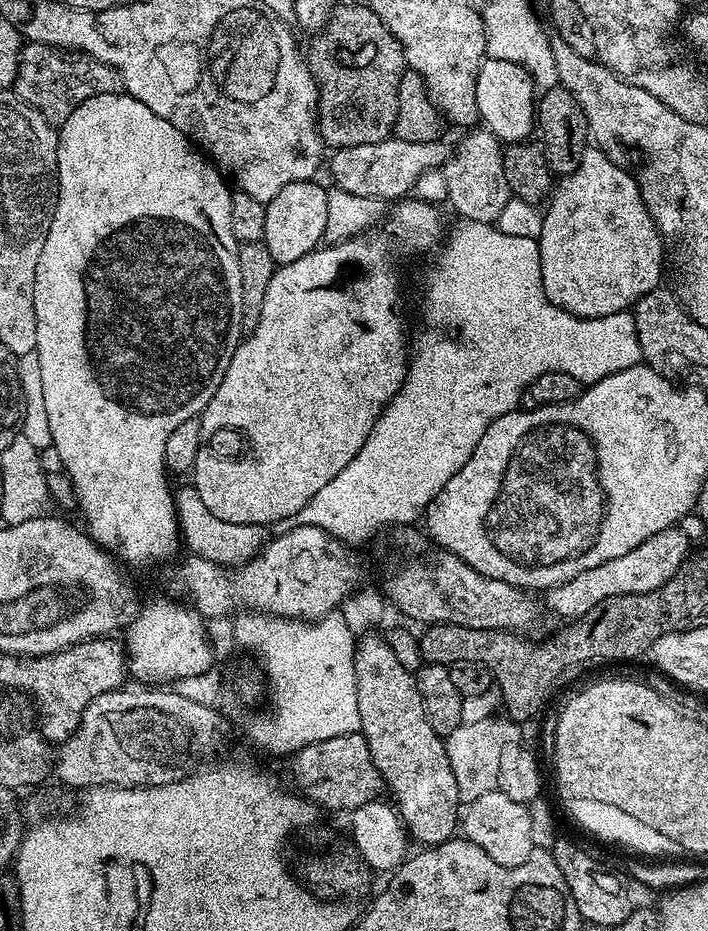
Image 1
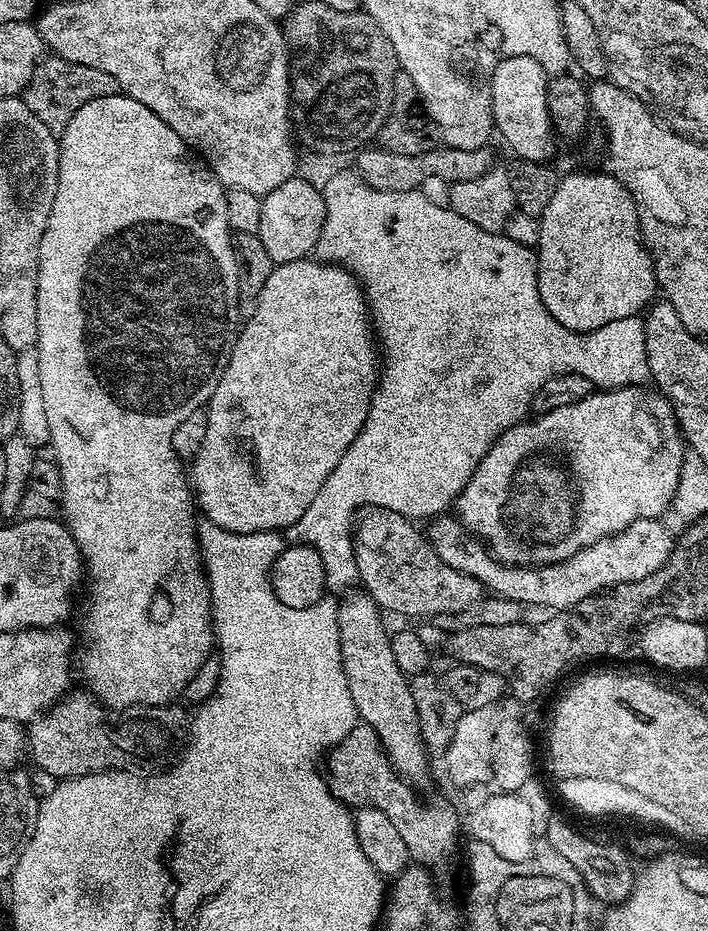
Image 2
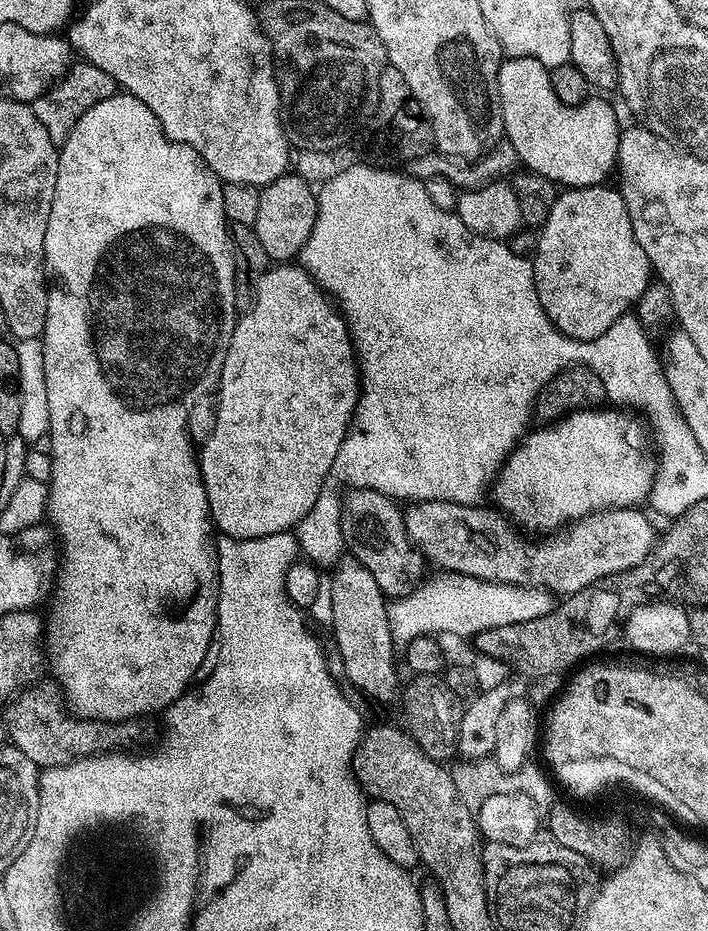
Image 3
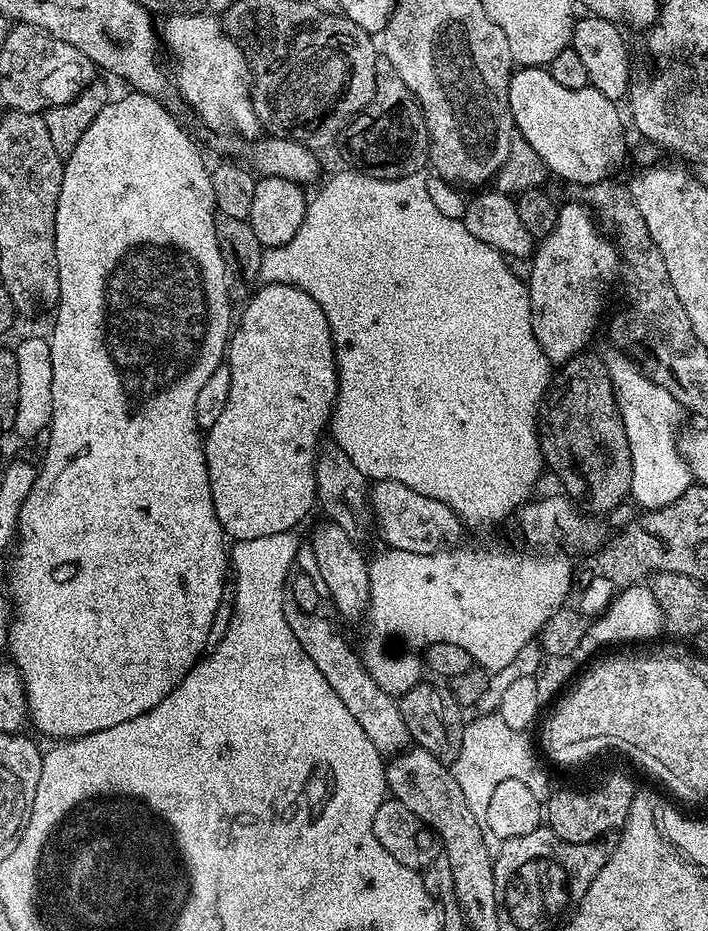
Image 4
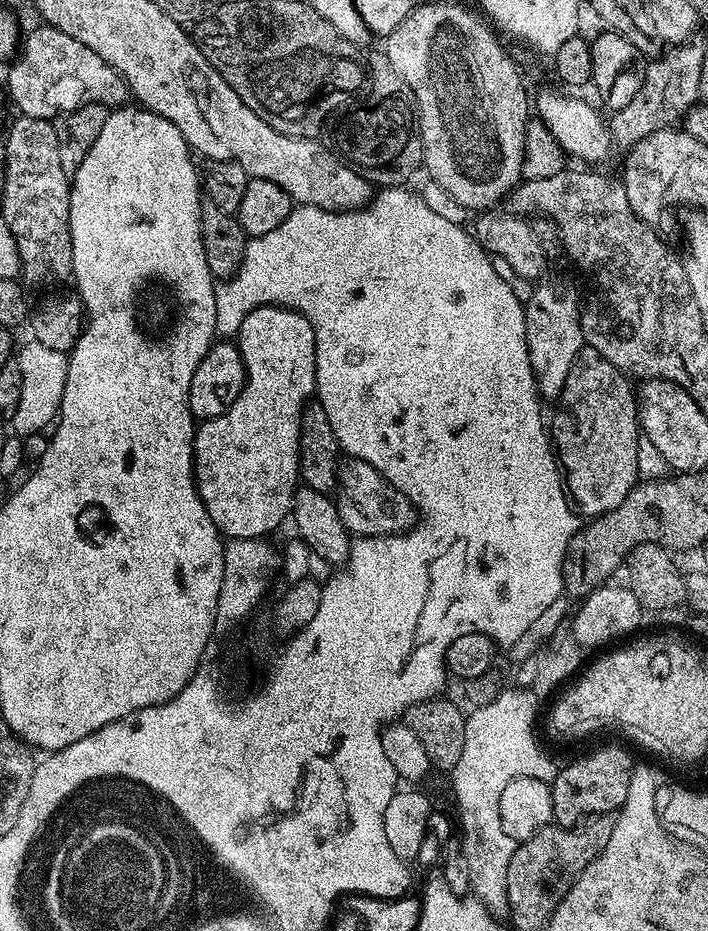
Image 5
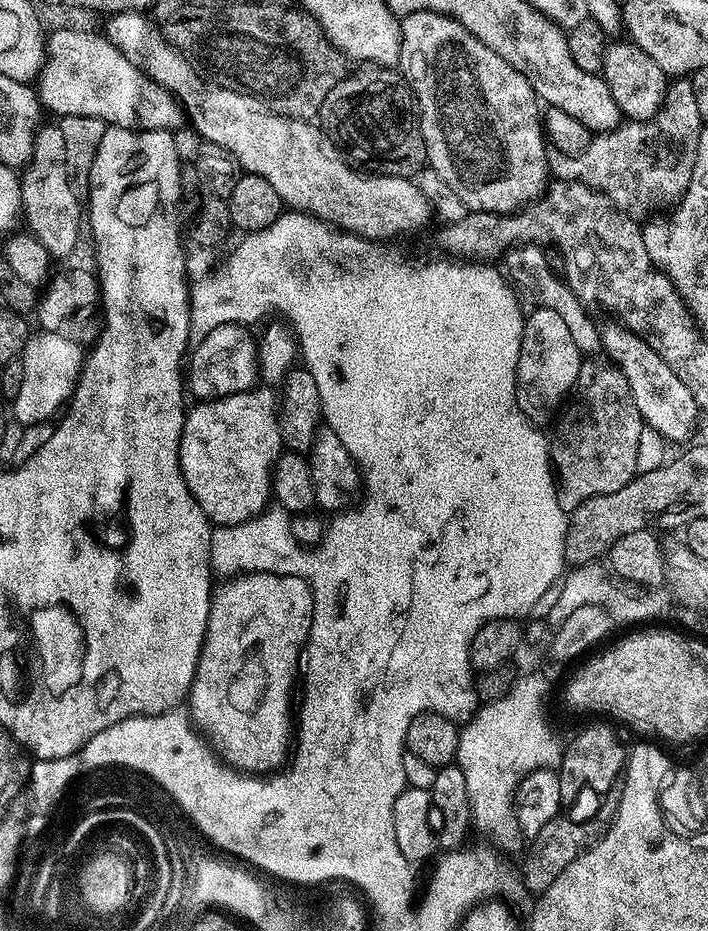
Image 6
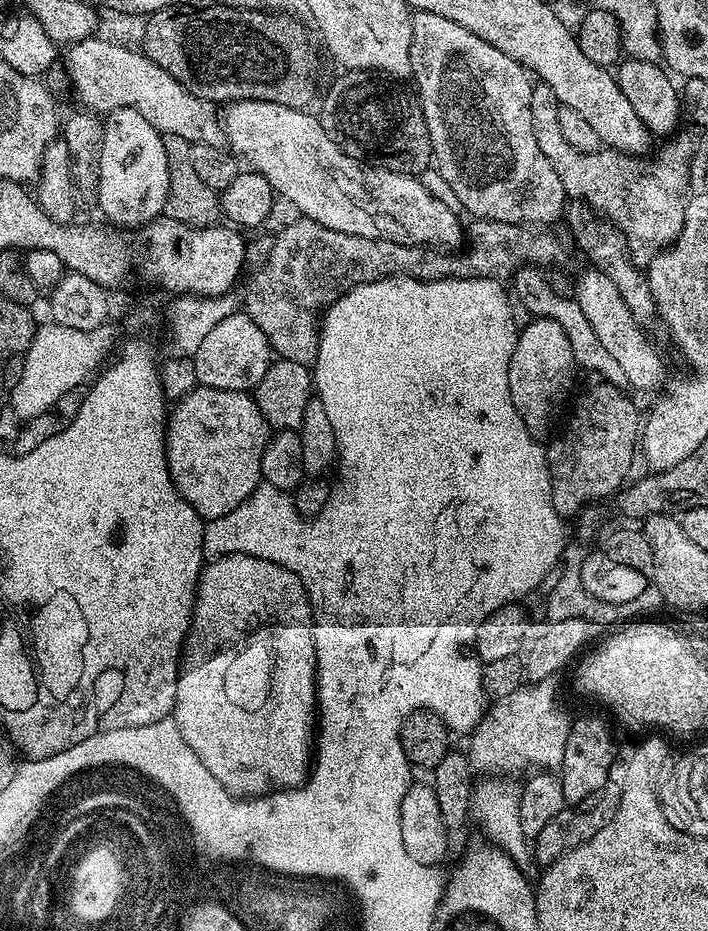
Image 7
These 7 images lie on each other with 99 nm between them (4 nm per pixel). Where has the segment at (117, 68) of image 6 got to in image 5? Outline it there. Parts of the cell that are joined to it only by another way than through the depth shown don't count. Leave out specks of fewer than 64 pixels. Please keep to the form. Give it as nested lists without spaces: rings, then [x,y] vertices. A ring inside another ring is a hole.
[[[42,26],[38,30],[27,33],[18,48],[18,55],[11,61],[12,69],[8,72],[8,92],[16,103],[16,112],[25,116],[52,120],[61,112],[73,112],[87,104],[106,104],[124,106],[129,103],[130,93],[124,79],[114,71],[90,46],[82,46],[70,34],[62,34],[62,30]]]

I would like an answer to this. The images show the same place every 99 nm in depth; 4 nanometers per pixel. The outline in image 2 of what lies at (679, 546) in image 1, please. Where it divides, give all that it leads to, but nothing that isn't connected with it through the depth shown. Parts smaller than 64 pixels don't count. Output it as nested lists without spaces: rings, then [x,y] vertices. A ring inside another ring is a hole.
[[[450,514],[439,515],[429,523],[428,539],[448,566],[473,577],[497,597],[513,600],[521,606],[537,604],[540,608],[552,608],[548,610],[572,610],[575,609],[575,604],[580,604],[591,596],[599,597],[605,590],[616,588],[619,584],[650,578],[650,574],[658,571],[666,558],[670,558],[674,543],[674,532],[672,536],[664,522],[660,518],[635,520],[617,536],[602,538],[562,562],[540,567],[501,563],[478,536],[469,534],[459,519]]]

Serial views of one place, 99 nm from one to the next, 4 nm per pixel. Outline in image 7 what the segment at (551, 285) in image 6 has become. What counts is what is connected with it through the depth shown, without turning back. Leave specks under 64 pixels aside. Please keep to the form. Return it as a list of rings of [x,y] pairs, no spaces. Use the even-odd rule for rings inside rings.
[[[539,267],[519,268],[515,276],[511,277],[510,288],[514,296],[514,291],[516,291],[515,299],[518,304],[518,299],[520,299],[520,304],[529,312],[527,314],[529,317],[558,322],[558,326],[562,326],[562,330],[570,342],[570,350],[574,350],[574,358],[581,369],[597,372],[595,374],[597,377],[606,379],[611,384],[623,385],[625,383],[622,366],[618,366],[617,360],[602,347],[602,341],[598,338],[598,334],[594,334],[594,329],[586,319],[586,314],[582,314],[582,306],[578,306],[575,298],[563,297],[557,295],[557,292],[553,292],[545,273]]]

